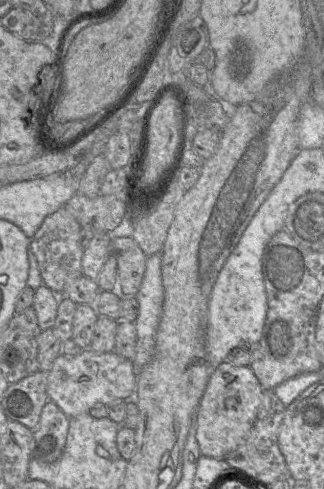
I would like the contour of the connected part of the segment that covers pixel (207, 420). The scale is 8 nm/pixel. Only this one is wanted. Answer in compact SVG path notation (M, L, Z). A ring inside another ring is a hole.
M224 361L213 369L195 414L196 439L201 455L224 459L246 440L261 404L262 392L263 388L250 366L236 366Z

